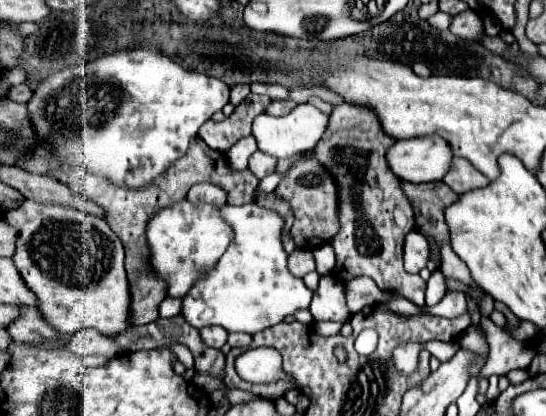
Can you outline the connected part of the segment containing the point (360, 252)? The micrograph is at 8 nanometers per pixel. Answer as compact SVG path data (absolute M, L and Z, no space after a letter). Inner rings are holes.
M342 103L334 107L330 125L314 149L312 157L334 173L340 193L340 233L332 239L336 251L334 275L344 283L356 277L370 277L380 289L392 289L408 301L424 305L424 279L406 273L402 265L402 245L406 233L414 229L414 213L400 189L400 179L386 161L386 151L392 143L396 141L384 135L380 119L368 107Z

